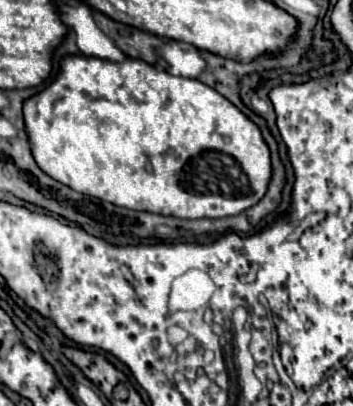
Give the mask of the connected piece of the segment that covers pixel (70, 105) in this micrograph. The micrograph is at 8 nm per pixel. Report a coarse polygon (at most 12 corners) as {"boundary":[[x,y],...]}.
{"boundary":[[65,57],[25,101],[49,177],[179,219],[239,215],[259,127],[197,79]]}

